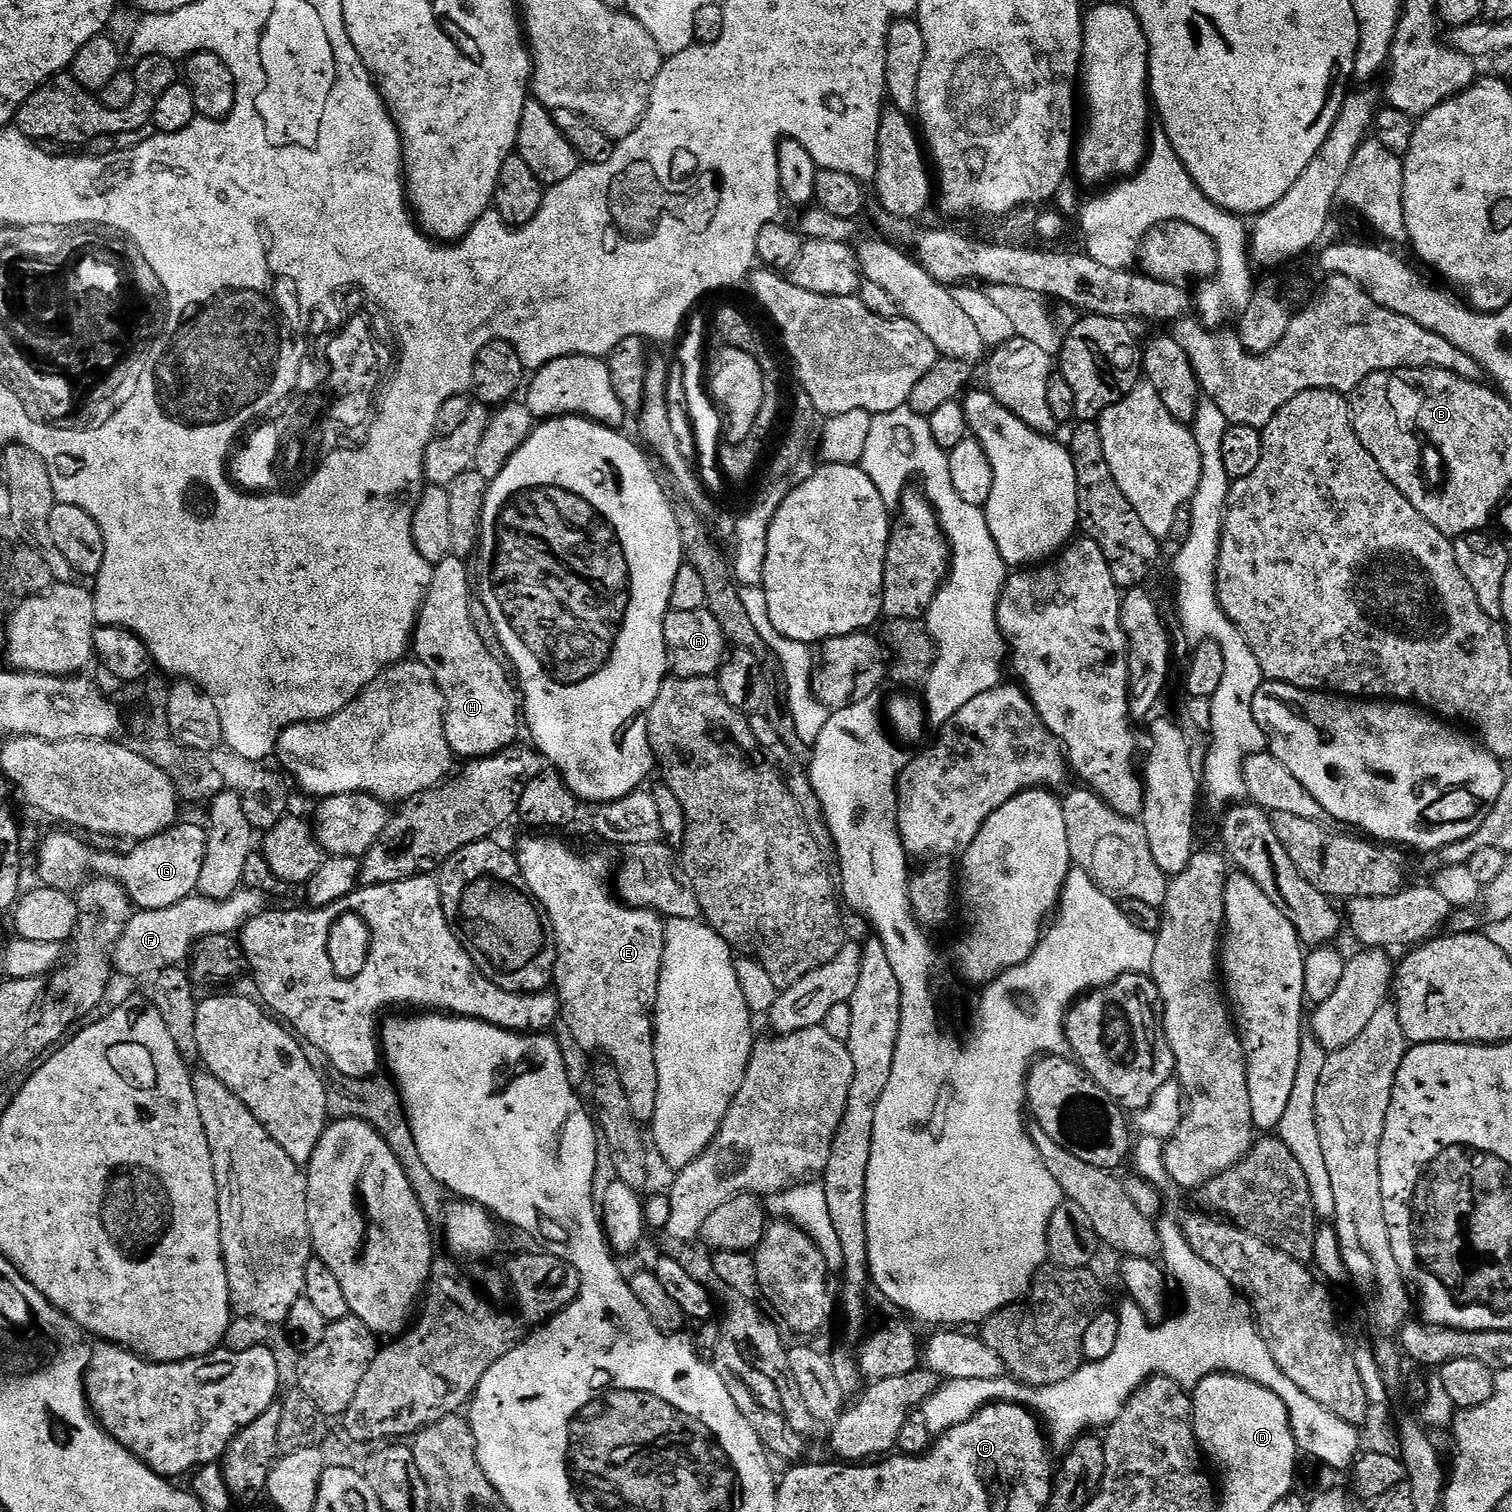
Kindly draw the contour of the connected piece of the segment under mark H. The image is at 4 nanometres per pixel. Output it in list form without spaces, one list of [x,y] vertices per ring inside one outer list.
[[[451,555],[433,567],[432,581],[427,594],[424,595],[424,605],[420,607],[420,614],[416,617],[414,656],[428,667],[430,674],[434,674],[436,684],[444,695],[446,742],[453,753],[457,757],[479,758],[495,756],[497,752],[503,752],[517,743],[516,735],[519,734],[520,728],[522,732],[522,708],[518,703],[518,692],[513,681],[502,672],[498,663],[490,658],[489,651],[474,630],[470,620],[472,596],[468,591],[468,568],[464,564],[467,563],[461,557]]]

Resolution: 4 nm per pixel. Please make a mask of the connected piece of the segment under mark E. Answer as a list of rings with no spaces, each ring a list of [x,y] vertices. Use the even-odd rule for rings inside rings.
[[[524,836],[514,852],[526,878],[526,886],[530,886],[534,898],[538,898],[546,910],[556,935],[554,991],[560,1002],[562,1024],[564,1020],[578,1047],[601,1052],[600,1056],[617,1068],[634,1118],[639,1122],[650,1122],[658,1102],[654,1017],[664,957],[665,917],[651,908],[630,908],[614,898],[607,866],[596,856],[575,852],[556,836]]]

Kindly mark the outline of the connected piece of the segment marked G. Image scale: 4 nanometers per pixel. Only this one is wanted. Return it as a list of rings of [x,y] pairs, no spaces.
[[[177,822],[157,836],[139,841],[129,852],[103,852],[79,840],[75,831],[60,831],[64,832],[45,835],[34,856],[36,872],[40,875],[39,883],[45,888],[72,894],[89,878],[116,880],[128,891],[133,905],[140,910],[162,910],[166,906],[174,906],[198,889],[202,862],[206,858],[208,833],[196,824]]]

